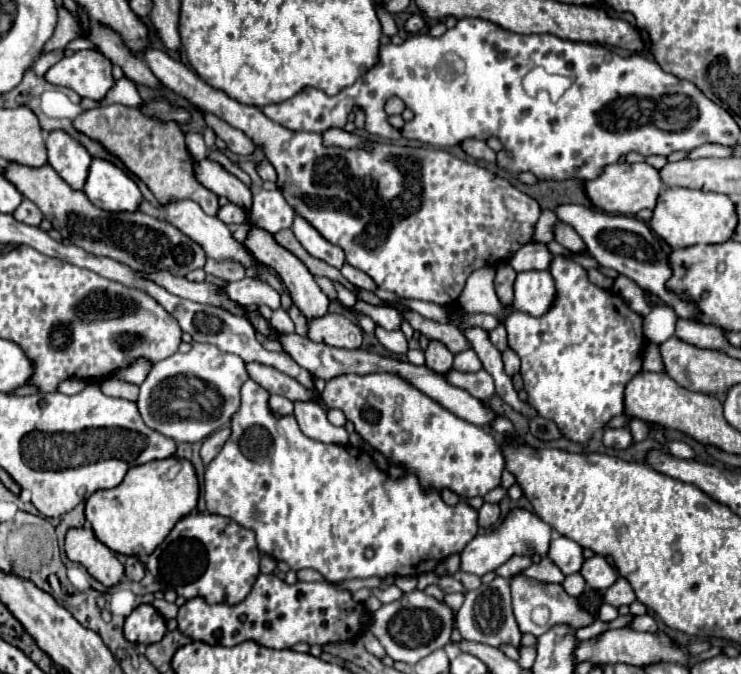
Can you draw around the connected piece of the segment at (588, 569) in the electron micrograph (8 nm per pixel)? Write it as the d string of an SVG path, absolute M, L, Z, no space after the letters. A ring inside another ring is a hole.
M594 555L592 559L586 559L580 573L586 579L588 587L592 587L596 591L604 591L604 589L612 587L618 579L616 569L600 555Z

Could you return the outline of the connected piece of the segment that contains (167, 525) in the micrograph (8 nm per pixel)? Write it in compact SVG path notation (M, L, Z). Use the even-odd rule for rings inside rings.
M180 457L150 461L132 467L114 489L96 491L88 497L86 519L94 535L114 553L150 555L172 531L176 521L190 515L198 503L198 479L194 465Z

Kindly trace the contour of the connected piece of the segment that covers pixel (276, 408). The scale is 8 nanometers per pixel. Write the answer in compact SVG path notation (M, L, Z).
M272 395L272 397L270 397L270 409L272 409L276 415L292 415L292 413L294 413L294 403L288 401L288 399L282 397L282 395Z

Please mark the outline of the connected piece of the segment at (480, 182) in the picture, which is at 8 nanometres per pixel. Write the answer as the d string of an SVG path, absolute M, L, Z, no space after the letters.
M150 47L144 53L144 61L156 79L174 93L252 137L252 141L264 149L268 161L274 165L278 173L278 187L294 211L310 221L322 237L342 247L346 261L370 275L380 289L394 291L400 297L454 307L472 271L486 267L492 257L494 263L504 261L512 257L516 249L532 241L532 231L540 217L538 203L488 169L462 161L448 151L428 147L412 149L394 143L380 143L376 145L376 153L364 153L364 149L328 149L320 145L318 133L290 131L270 121L260 109L242 105L226 93L212 89L182 61L172 59L164 51Z

